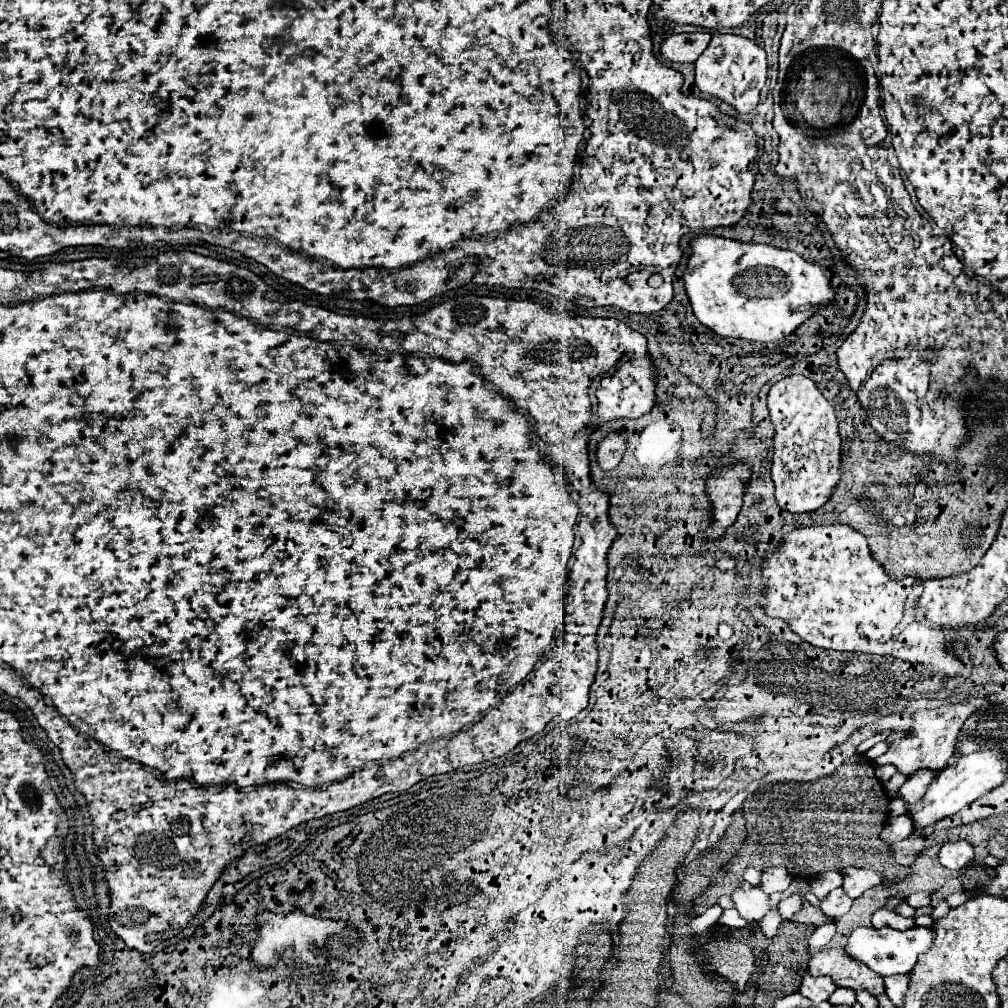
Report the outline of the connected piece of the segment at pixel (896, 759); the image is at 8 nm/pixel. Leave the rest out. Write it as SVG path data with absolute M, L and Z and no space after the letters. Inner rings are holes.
M975 700L967 702L967 704L953 704L953 706L941 706L935 710L917 710L913 714L915 722L911 732L903 738L903 740L895 740L887 754L885 754L885 762L887 764L895 764L899 772L903 772L905 776L911 776L917 768L933 768L933 770L941 770L947 766L949 758L955 752L955 744L959 740L963 722L977 712L979 708L975 708Z

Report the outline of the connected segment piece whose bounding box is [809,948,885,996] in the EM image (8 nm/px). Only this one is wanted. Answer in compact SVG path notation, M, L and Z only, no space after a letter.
M829 948L821 950L811 956L809 960L809 974L811 976L831 976L835 978L837 986L853 988L853 990L867 990L873 996L885 994L883 978L869 970L863 962L853 960L845 948Z

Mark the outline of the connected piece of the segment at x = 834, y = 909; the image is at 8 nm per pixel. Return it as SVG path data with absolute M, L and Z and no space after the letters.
M837 888L823 902L820 902L819 908L827 916L838 918L850 910L852 903L853 900L845 894L845 890L843 888Z

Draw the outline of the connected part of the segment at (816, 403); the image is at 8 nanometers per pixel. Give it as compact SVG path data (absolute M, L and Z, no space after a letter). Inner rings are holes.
M787 376L771 386L769 412L771 412L771 422L775 426L773 466L771 466L775 498L783 510L797 512L797 514L813 512L827 502L833 486L839 482L841 438L839 438L839 424L837 424L833 406L827 402L827 398L817 390L813 380L809 380L807 376Z

